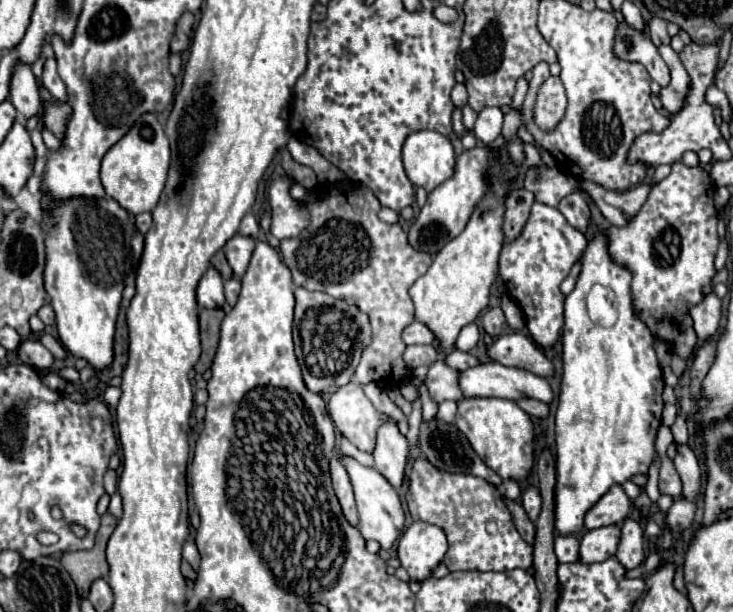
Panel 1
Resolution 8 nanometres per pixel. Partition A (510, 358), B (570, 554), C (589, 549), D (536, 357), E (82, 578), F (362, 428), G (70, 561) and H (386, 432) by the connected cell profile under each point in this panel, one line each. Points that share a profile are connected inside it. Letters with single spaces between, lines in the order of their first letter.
A D
B
C
E G
F
H

